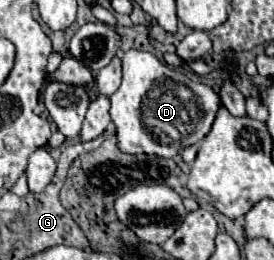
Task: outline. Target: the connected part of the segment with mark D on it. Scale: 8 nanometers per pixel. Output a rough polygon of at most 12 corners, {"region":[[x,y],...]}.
{"region":[[126,51],[110,97],[120,151],[170,159],[204,139],[218,93]]}

